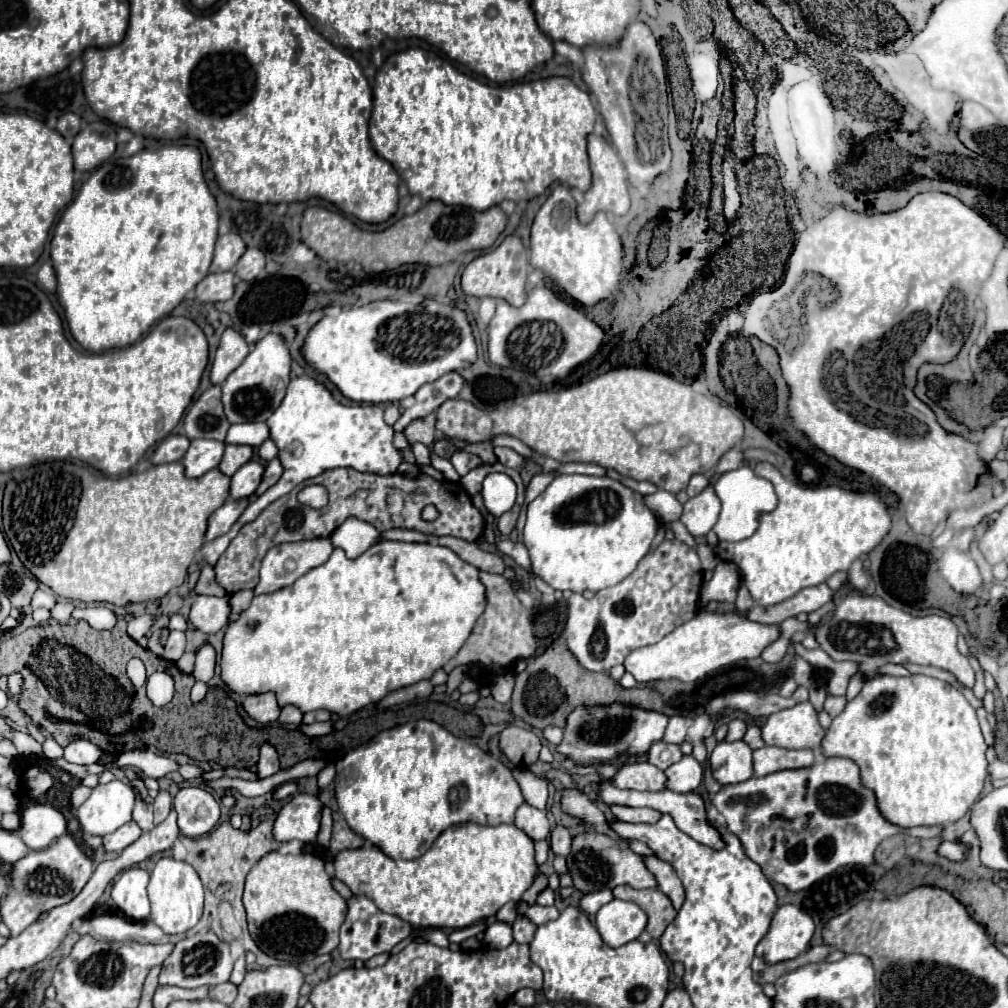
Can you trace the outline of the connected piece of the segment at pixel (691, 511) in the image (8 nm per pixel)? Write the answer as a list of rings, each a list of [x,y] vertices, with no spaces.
[[[708,485],[702,493],[684,503],[684,513],[680,521],[694,537],[702,537],[714,527],[714,523],[718,521],[718,513],[720,513],[720,499],[714,487]]]

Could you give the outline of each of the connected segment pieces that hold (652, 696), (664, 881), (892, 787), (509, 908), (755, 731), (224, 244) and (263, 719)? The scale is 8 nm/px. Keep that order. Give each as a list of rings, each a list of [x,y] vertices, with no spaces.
[[[558,637],[542,655],[530,657],[526,661],[526,669],[516,675],[512,713],[538,729],[544,729],[548,725],[564,727],[564,719],[568,717],[568,713],[574,707],[578,707],[578,705],[608,705],[614,701],[622,701],[622,703],[644,707],[644,709],[672,713],[672,709],[662,701],[662,695],[658,695],[656,689],[652,689],[652,687],[624,689],[608,673],[594,673],[594,671],[584,669],[578,663],[578,659],[570,653],[564,637]]]
[[[650,855],[650,857],[642,857],[646,867],[652,871],[652,875],[656,877],[656,883],[658,883],[658,889],[662,893],[666,893],[674,905],[674,909],[680,909],[682,903],[684,903],[684,887],[676,875],[676,871],[666,863],[666,861],[660,861],[658,857]]]
[[[882,675],[868,681],[856,699],[848,701],[844,711],[834,717],[822,749],[826,757],[848,757],[858,763],[862,783],[876,793],[880,813],[900,827],[956,823],[982,793],[988,767],[988,747],[978,725],[976,709],[966,701],[960,689],[926,675]]]
[[[512,901],[512,903],[506,903],[506,905],[496,913],[496,917],[498,917],[500,921],[504,921],[504,923],[512,925],[512,923],[516,921],[516,915],[518,915],[516,911],[518,911],[518,901],[516,901],[516,903]]]
[[[748,725],[748,731],[746,731],[746,735],[744,735],[744,741],[752,747],[752,749],[760,749],[762,745],[764,745],[764,741],[762,741],[762,737],[760,737],[760,727],[758,725]]]
[[[228,233],[220,235],[214,251],[214,261],[210,265],[210,273],[220,273],[220,271],[230,271],[242,253],[246,251],[246,245],[238,233]]]
[[[270,691],[260,695],[246,695],[242,701],[242,707],[258,723],[274,723],[278,721],[278,715],[280,715],[276,695]]]

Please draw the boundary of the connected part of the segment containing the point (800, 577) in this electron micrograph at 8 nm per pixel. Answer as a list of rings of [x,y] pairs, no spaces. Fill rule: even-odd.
[[[758,463],[754,471],[756,475],[768,479],[776,487],[778,505],[774,511],[760,515],[758,529],[754,531],[752,537],[738,541],[738,543],[718,541],[716,555],[722,561],[730,561],[740,569],[744,585],[748,587],[752,599],[764,607],[776,605],[796,595],[804,587],[824,583],[836,571],[846,571],[852,565],[852,561],[856,561],[860,555],[868,555],[890,531],[888,507],[874,493],[856,493],[856,491],[842,489],[838,485],[808,487],[808,485],[792,483],[772,463]]]

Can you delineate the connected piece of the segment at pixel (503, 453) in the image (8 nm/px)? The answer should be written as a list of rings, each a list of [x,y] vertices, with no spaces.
[[[496,447],[496,449],[494,449],[494,453],[496,453],[498,461],[500,461],[502,465],[506,465],[506,467],[514,467],[514,469],[522,469],[522,467],[524,467],[524,457],[522,457],[522,455],[518,455],[518,453],[516,453],[516,451],[512,451],[512,449]]]

